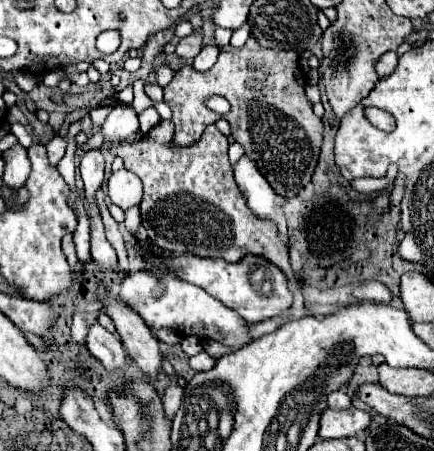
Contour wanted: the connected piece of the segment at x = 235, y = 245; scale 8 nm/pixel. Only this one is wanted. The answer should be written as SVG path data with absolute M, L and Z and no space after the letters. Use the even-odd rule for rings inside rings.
M159 121L159 125L155 125L139 141L123 141L123 143L111 145L111 153L115 157L121 157L125 161L125 167L143 181L145 193L141 201L141 219L149 235L149 241L161 249L167 249L179 255L191 253L199 257L225 259L227 263L237 263L245 255L253 253L253 255L265 257L267 261L277 265L291 281L301 285L303 275L293 271L289 263L289 243L281 239L277 225L273 221L263 221L261 217L255 217L255 213L251 213L251 209L247 207L247 201L233 179L233 167L227 157L227 149L229 149L227 137L215 125L209 125L203 131L199 143L189 145L189 147L175 147L171 145L173 129L175 129L173 121Z

